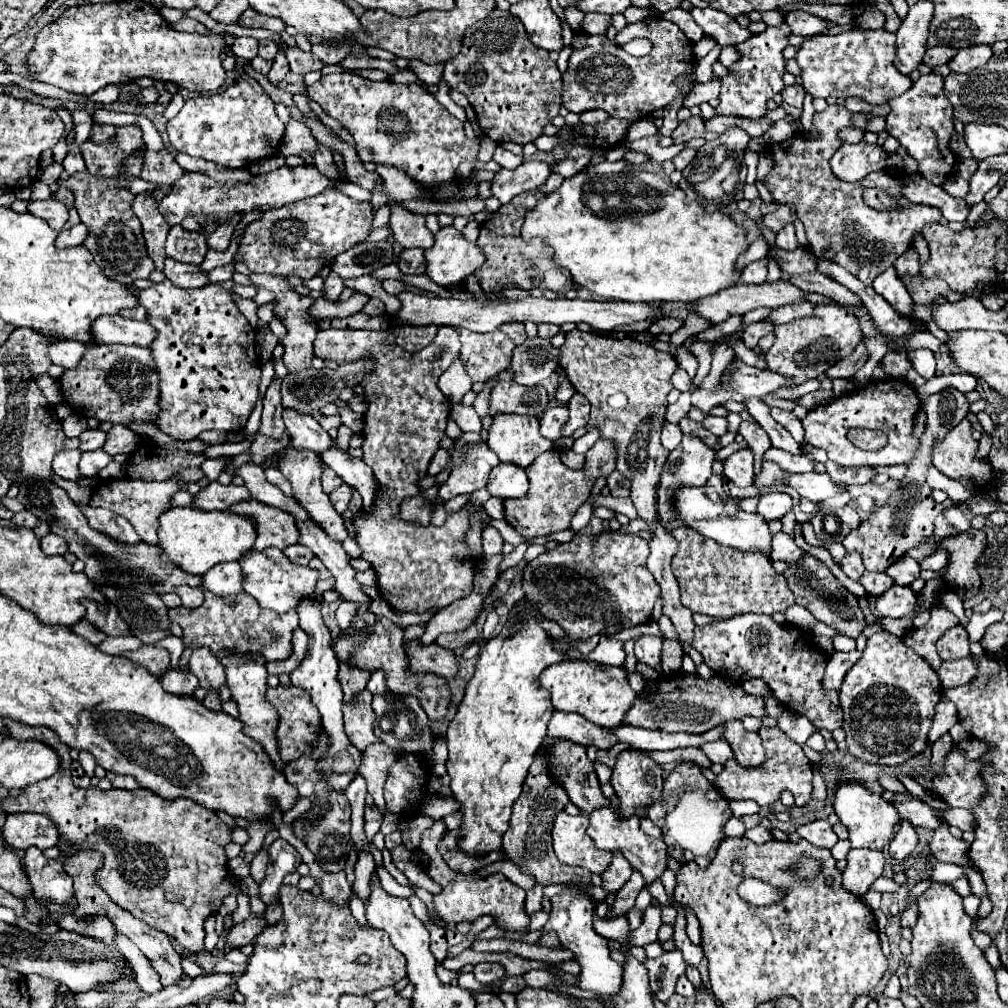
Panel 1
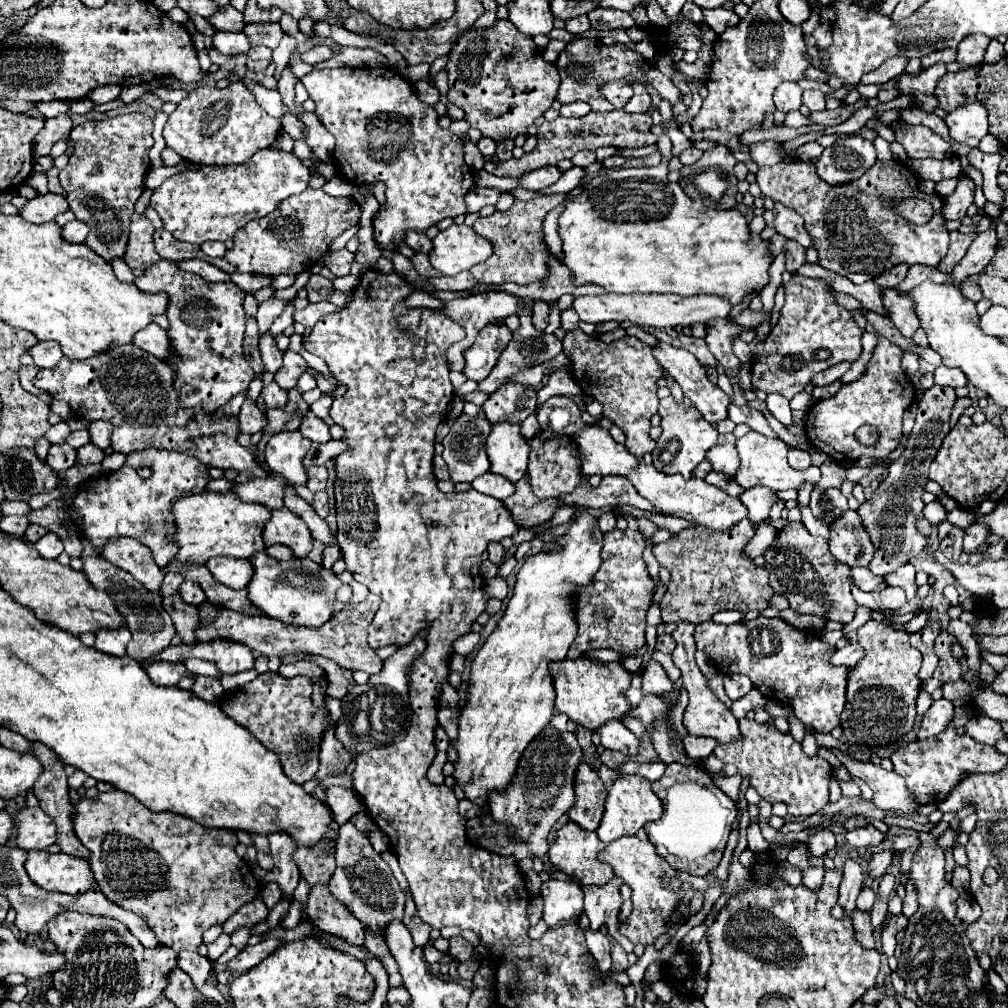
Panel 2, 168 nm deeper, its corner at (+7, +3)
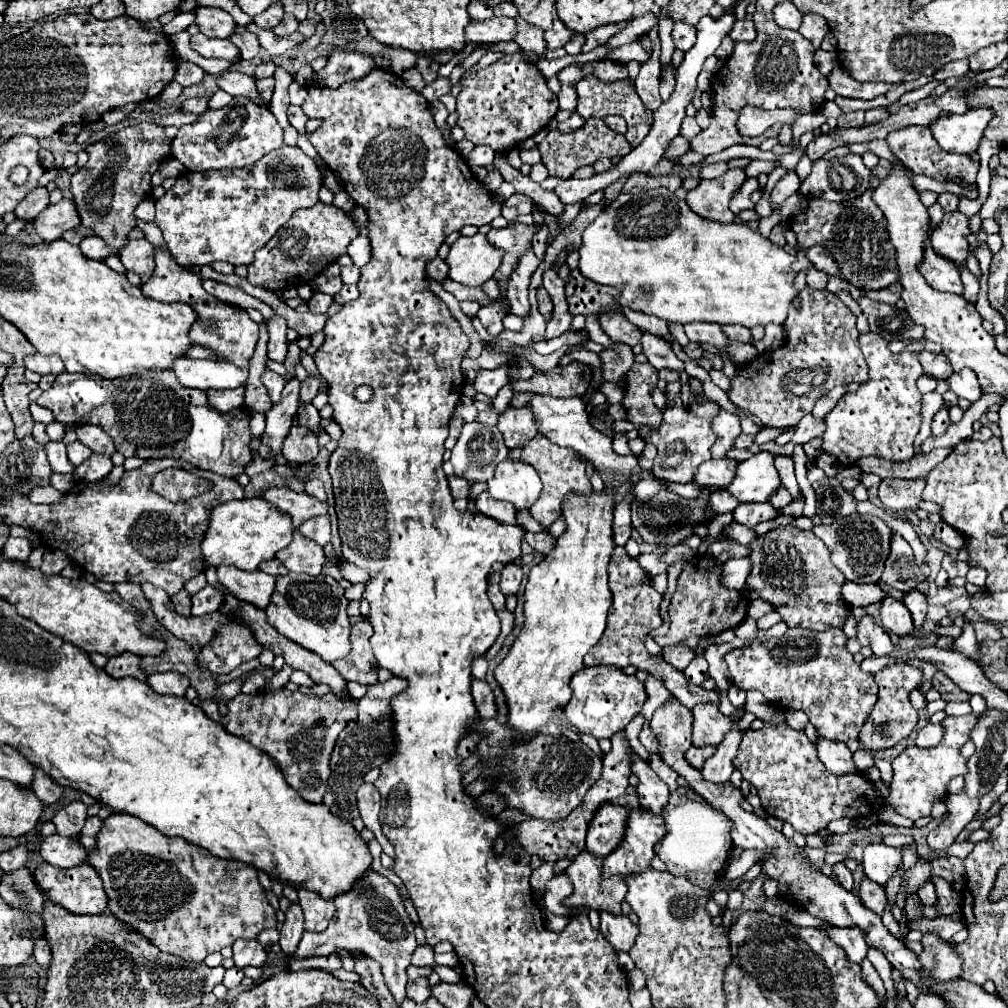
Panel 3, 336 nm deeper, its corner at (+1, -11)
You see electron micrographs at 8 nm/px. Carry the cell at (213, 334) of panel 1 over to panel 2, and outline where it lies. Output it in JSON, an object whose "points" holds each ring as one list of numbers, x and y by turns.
{"points":[[160,260,144,276,134,280,142,292,168,294,168,340,170,356,166,364,174,370,174,388,180,408,200,406,204,414,212,414,228,404,236,394,248,390,254,370,248,364,242,348,246,314,242,308,244,292,234,282,206,282,200,276,178,272,174,262]]}

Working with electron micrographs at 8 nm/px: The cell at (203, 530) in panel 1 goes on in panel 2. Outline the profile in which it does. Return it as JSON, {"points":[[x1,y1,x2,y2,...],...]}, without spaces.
{"points":[[202,492,180,498,174,508,174,542,178,546,176,560,200,566,206,564,212,556,234,556,234,558,250,558,254,552,264,550,262,544,262,524,270,518,270,510,266,506,256,504,242,504,236,500,238,496]]}

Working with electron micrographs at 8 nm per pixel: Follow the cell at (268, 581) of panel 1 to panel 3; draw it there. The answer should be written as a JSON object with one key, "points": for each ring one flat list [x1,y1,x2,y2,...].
{"points":[[288,572,286,576,278,578,278,586,266,608,266,616,268,622,272,622,272,626,284,634,284,638,300,644,302,648,322,656,324,662,332,664,350,652,350,620,346,606,348,600,344,598,344,590,332,576]]}

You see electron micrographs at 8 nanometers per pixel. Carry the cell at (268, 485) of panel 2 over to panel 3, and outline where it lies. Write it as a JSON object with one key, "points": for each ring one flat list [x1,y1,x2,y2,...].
{"points":[[288,486,282,488,270,488,264,498,268,502,272,502,278,510,286,512,292,516,292,524,298,528,302,522,306,522,308,518,314,516,322,516,326,514,326,502,316,500,314,496,306,494,306,492,294,492]]}

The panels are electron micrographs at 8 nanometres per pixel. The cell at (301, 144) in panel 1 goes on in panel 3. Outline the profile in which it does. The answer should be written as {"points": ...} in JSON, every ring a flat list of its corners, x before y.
{"points":[[230,70,230,72,222,72,222,74,216,74,216,84,220,90,228,92,230,96,248,96,248,98,254,98,256,104,260,106,266,106,270,108,268,104,264,104,256,92,256,84,254,80,244,74,244,72,238,72,238,70]]}

